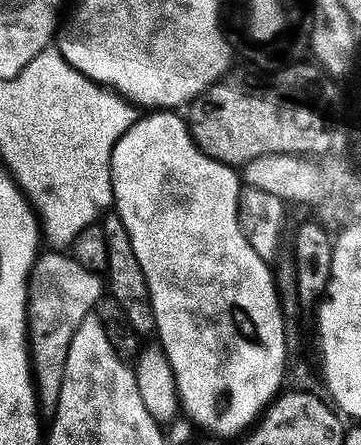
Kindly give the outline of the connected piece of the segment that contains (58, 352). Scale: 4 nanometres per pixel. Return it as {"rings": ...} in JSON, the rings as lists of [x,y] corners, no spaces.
{"rings":[[[47,250],[38,255],[29,277],[26,317],[29,321],[30,361],[37,385],[38,405],[44,413],[51,414],[57,408],[71,338],[83,318],[96,309],[104,292],[102,277],[80,266],[72,255],[59,250]]]}

